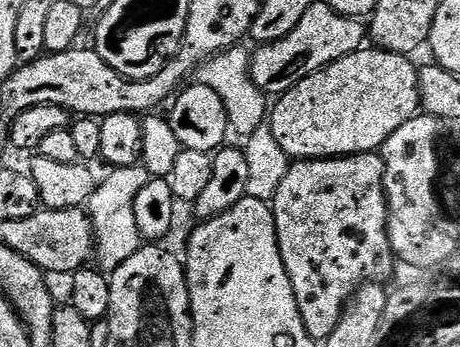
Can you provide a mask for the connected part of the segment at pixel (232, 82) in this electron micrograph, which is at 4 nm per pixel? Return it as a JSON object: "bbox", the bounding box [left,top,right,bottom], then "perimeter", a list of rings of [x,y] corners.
{"bbox":[196,47,292,202],"perimeter":[[[242,47],[226,49],[223,53],[216,54],[209,61],[202,62],[196,70],[196,77],[201,84],[212,87],[220,99],[224,99],[226,110],[232,122],[233,132],[239,133],[242,137],[250,137],[262,125],[258,135],[252,136],[247,145],[244,145],[244,152],[248,159],[248,191],[246,196],[271,202],[280,183],[284,181],[292,164],[291,158],[280,147],[276,137],[268,127],[263,127],[268,121],[268,97],[262,92],[250,74],[251,54],[245,53]]]}

